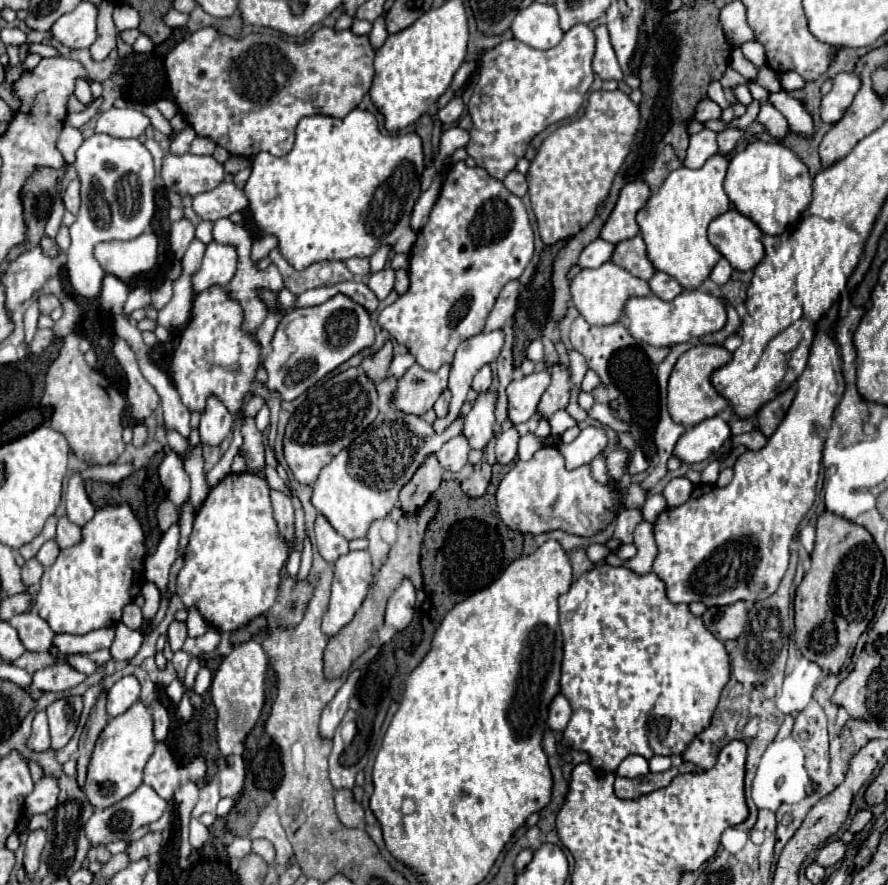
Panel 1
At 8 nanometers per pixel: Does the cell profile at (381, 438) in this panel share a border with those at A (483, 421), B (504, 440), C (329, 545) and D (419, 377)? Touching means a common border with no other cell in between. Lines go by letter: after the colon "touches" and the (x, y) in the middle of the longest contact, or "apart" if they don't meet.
A: touches (464, 424)
B: apart
C: touches (332, 526)
D: touches (404, 411)

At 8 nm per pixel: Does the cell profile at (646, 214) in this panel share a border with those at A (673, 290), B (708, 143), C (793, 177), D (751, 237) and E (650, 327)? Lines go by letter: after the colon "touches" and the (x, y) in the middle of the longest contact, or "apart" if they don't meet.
A: touches (672, 277)
B: touches (703, 165)
C: touches (724, 188)
D: touches (707, 231)
E: touches (693, 288)

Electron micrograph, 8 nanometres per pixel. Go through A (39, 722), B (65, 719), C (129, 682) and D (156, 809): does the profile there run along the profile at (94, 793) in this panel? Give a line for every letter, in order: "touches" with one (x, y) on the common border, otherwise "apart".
A: apart
B: apart
C: touches (126, 710)
D: touches (120, 800)

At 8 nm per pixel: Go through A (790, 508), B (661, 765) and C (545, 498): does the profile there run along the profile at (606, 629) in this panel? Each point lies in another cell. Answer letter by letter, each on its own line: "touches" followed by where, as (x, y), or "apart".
A: touches (665, 590)
B: touches (662, 755)
C: apart

